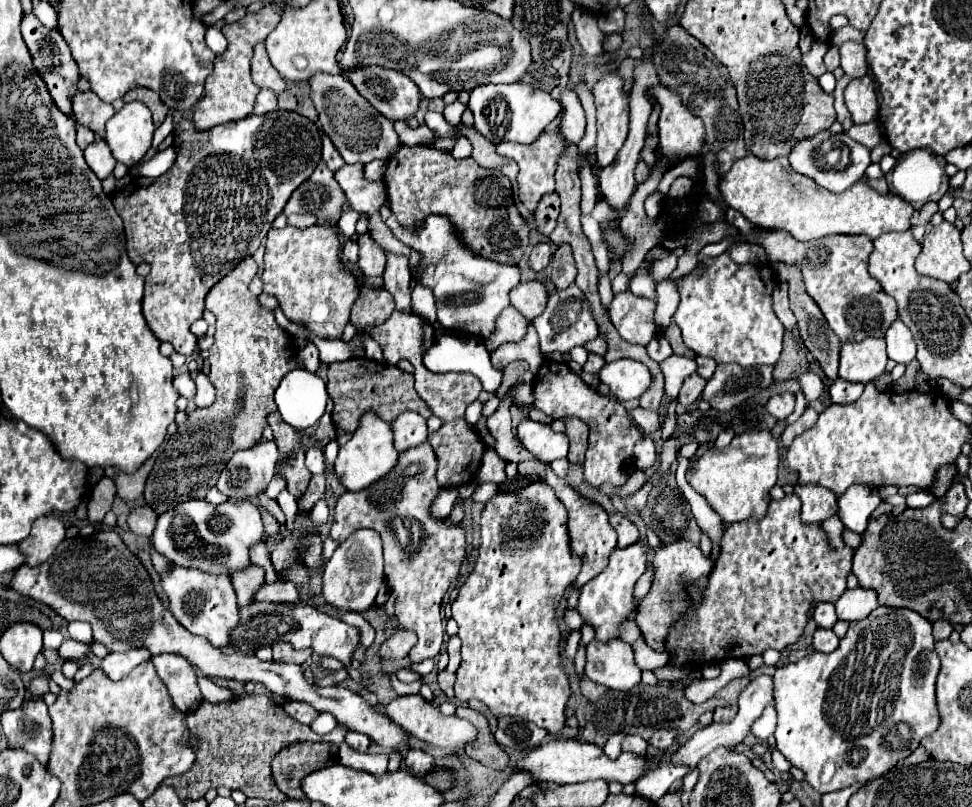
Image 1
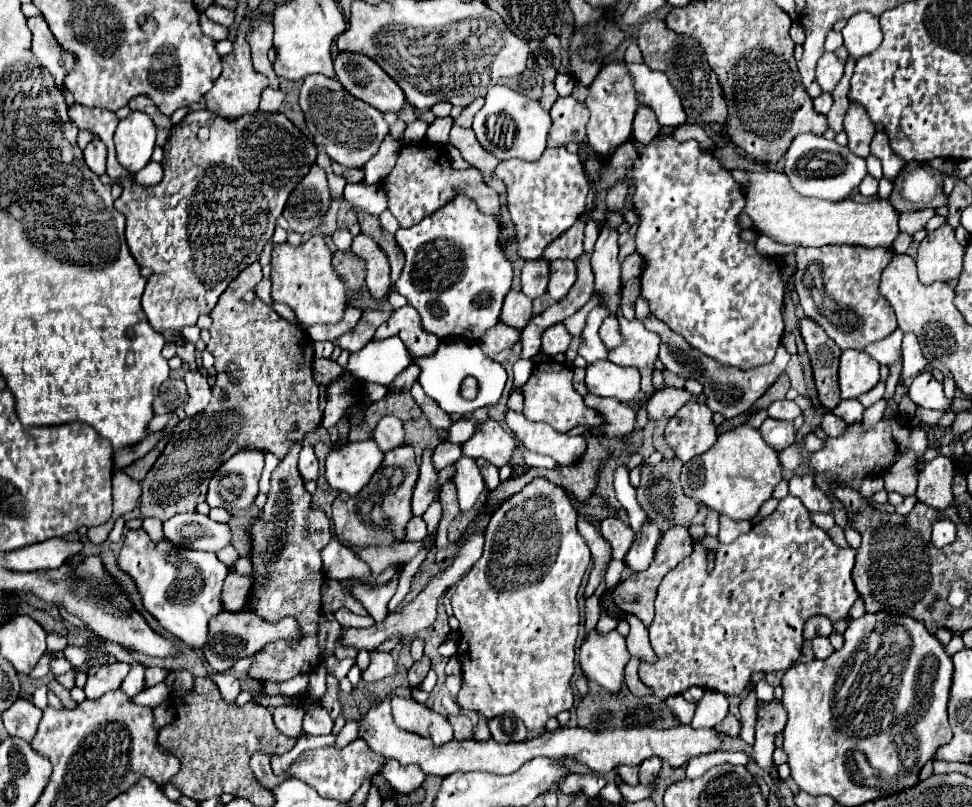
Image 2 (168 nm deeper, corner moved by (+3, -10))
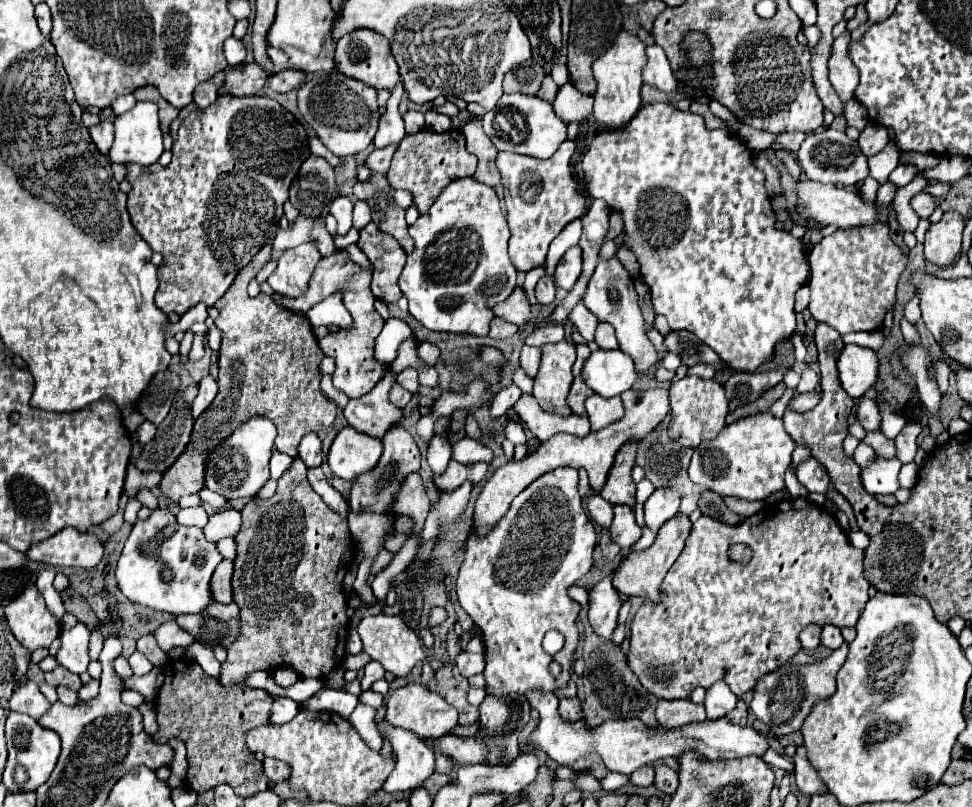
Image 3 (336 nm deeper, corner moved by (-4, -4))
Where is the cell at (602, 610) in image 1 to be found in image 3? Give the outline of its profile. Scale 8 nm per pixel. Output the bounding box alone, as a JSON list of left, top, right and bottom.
[644,488,682,532]

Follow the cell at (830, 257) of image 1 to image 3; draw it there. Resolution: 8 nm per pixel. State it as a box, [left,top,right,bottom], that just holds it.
[810,226,906,334]

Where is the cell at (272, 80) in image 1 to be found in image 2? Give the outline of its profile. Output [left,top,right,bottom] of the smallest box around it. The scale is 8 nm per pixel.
[249,12,279,90]

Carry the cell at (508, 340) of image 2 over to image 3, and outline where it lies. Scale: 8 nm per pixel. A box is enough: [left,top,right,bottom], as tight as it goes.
[490,318,518,340]

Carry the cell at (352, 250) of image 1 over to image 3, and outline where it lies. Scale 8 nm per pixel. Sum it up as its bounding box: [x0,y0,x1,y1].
[330,196,352,234]

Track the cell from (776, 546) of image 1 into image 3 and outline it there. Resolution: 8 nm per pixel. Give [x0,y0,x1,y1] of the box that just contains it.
[626,498,870,700]

